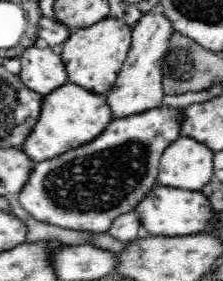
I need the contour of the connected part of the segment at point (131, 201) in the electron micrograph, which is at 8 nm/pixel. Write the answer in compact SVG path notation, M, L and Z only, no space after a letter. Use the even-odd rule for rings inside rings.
M158 106L144 113L116 118L92 143L72 149L60 159L56 157L54 161L38 162L38 167L34 169L34 177L17 195L18 201L21 207L38 221L78 231L108 232L119 215L136 210L140 201L159 186L157 177L163 152L181 136L183 125L187 121L186 108L173 106Z

